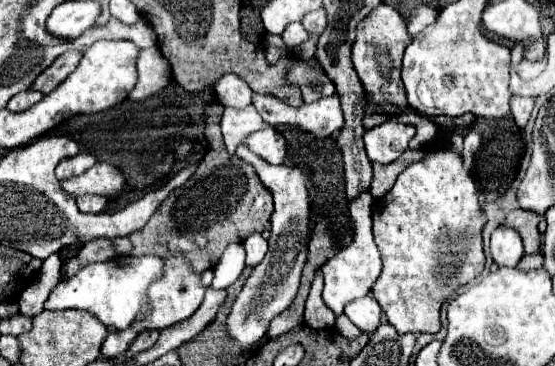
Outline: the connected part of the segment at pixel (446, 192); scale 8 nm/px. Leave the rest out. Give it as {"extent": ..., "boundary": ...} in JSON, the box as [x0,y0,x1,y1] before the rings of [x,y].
{"extent":[372,149,486,333],"boundary":[[[440,149],[408,165],[396,179],[396,185],[372,205],[374,241],[382,253],[382,273],[372,293],[398,333],[438,333],[440,309],[462,285],[470,283],[484,271],[482,227],[486,215],[478,205],[476,183],[454,151]]]}

